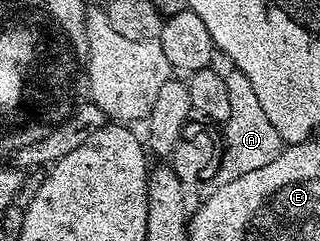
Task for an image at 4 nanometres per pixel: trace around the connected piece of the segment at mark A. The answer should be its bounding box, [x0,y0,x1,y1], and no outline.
[216,68,282,185]

